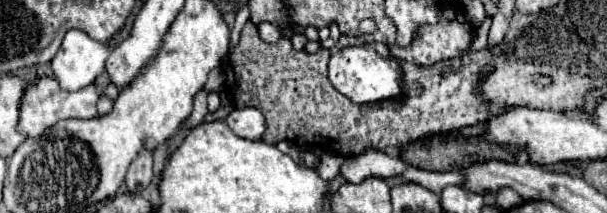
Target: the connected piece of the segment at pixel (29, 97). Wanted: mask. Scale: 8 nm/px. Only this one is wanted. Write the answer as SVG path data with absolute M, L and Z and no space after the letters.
M41 77L33 85L29 85L27 91L23 91L23 103L19 107L17 131L21 131L27 137L39 137L39 135L43 135L43 131L47 131L61 119L69 119L69 117L91 119L97 115L97 99L99 99L99 93L93 83L75 93L69 93L69 91L63 91L59 85L55 85L53 77Z

